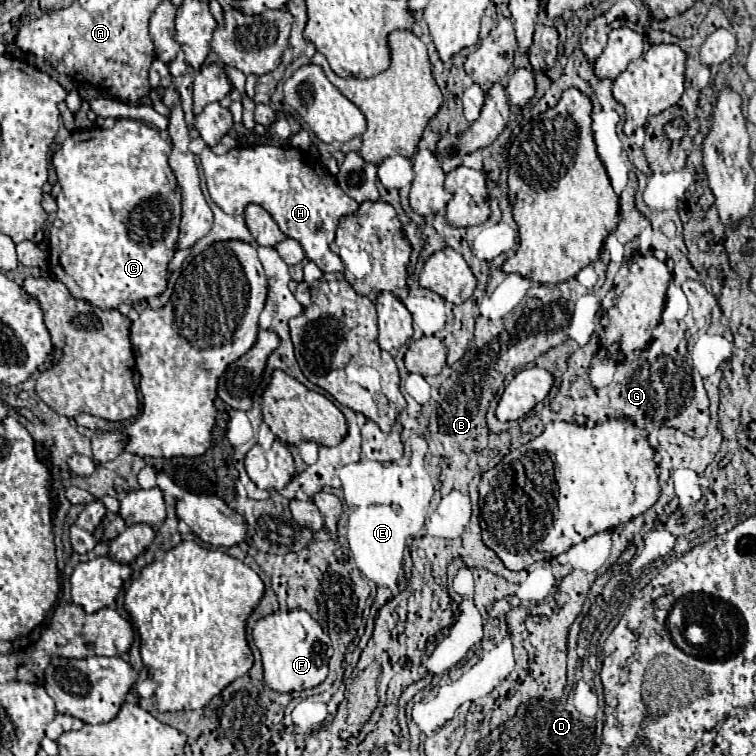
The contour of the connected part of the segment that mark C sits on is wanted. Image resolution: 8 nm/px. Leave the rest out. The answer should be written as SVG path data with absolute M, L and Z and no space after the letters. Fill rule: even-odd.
M117 120L113 128L109 130L103 130L103 128L89 128L85 132L71 132L69 138L63 142L63 146L53 154L53 166L57 170L57 178L59 178L59 184L61 184L61 194L57 196L57 212L49 214L47 218L47 232L49 232L49 270L51 270L51 276L55 276L55 280L59 280L61 284L67 286L67 290L71 292L71 296L75 300L85 300L89 304L95 304L97 308L103 308L103 310L111 310L111 308L119 308L121 304L137 304L137 302L143 302L143 300L149 300L149 298L155 298L159 294L165 292L167 288L167 280L169 280L169 262L173 260L173 254L175 254L175 244L179 242L179 220L181 220L181 202L179 202L179 194L177 194L177 184L175 184L175 178L173 178L173 172L167 164L167 156L171 152L171 142L169 140L163 140L159 130L155 130L153 126L147 126L145 122L139 122L139 120ZM157 204L167 204L163 208L167 208L167 212L157 212L153 210L153 206Z

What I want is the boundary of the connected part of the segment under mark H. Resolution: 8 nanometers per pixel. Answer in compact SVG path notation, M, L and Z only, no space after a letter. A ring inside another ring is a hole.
M261 144L255 148L235 148L223 156L205 148L201 154L201 166L207 180L207 190L211 200L231 216L241 216L243 208L251 202L263 206L273 220L279 224L281 232L297 240L305 252L305 258L315 262L321 272L337 274L343 272L343 262L329 250L335 238L337 224L343 216L357 212L359 204L351 200L339 186L335 176L327 174L317 166L317 162L293 148ZM287 178L299 178L301 186L285 186Z

